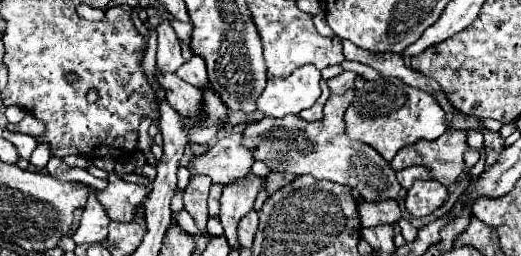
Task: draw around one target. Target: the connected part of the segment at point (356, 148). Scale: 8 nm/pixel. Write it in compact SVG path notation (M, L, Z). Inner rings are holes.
M353 90L351 92L345 92L341 96L331 96L325 104L325 116L323 120L319 122L305 122L301 120L299 116L285 116L281 120L277 118L263 118L255 124L249 124L245 130L243 130L243 146L245 148L251 148L253 152L253 160L261 160L265 162L271 170L279 170L279 172L289 172L289 174L311 174L315 176L317 180L331 180L331 182L337 182L337 184L345 184L357 192L361 192L363 200L367 202L377 202L377 200L387 200L387 198L397 198L401 186L395 178L395 170L389 166L389 162L385 162L371 146L363 144L363 142L357 142L357 140L351 140L347 134L345 134L345 122L343 122L343 114L347 110L347 106L351 104L353 100Z

